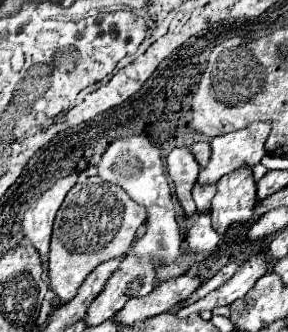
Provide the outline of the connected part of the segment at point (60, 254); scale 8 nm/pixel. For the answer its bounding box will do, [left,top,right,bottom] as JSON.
[49,177,147,301]

